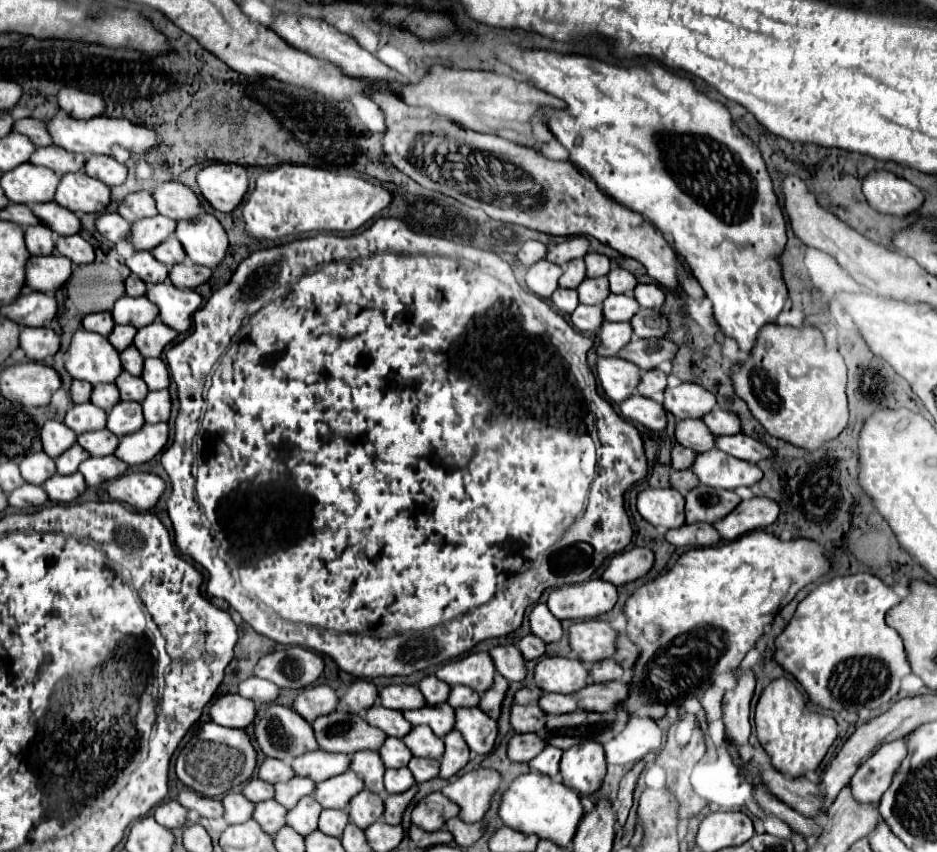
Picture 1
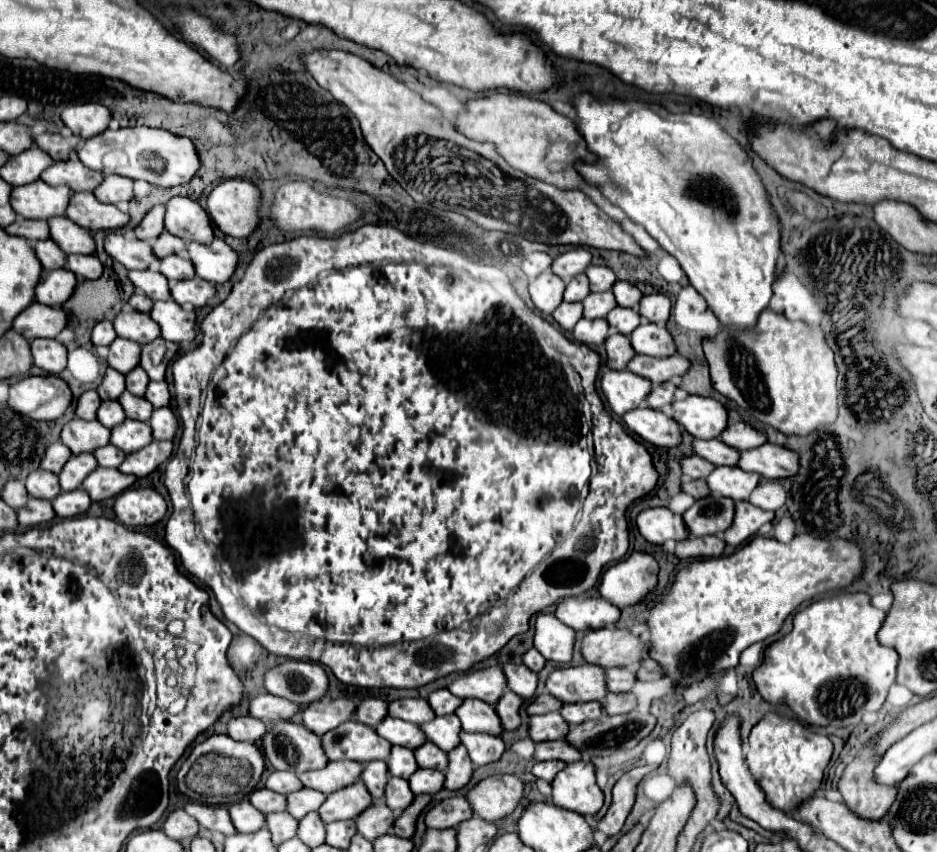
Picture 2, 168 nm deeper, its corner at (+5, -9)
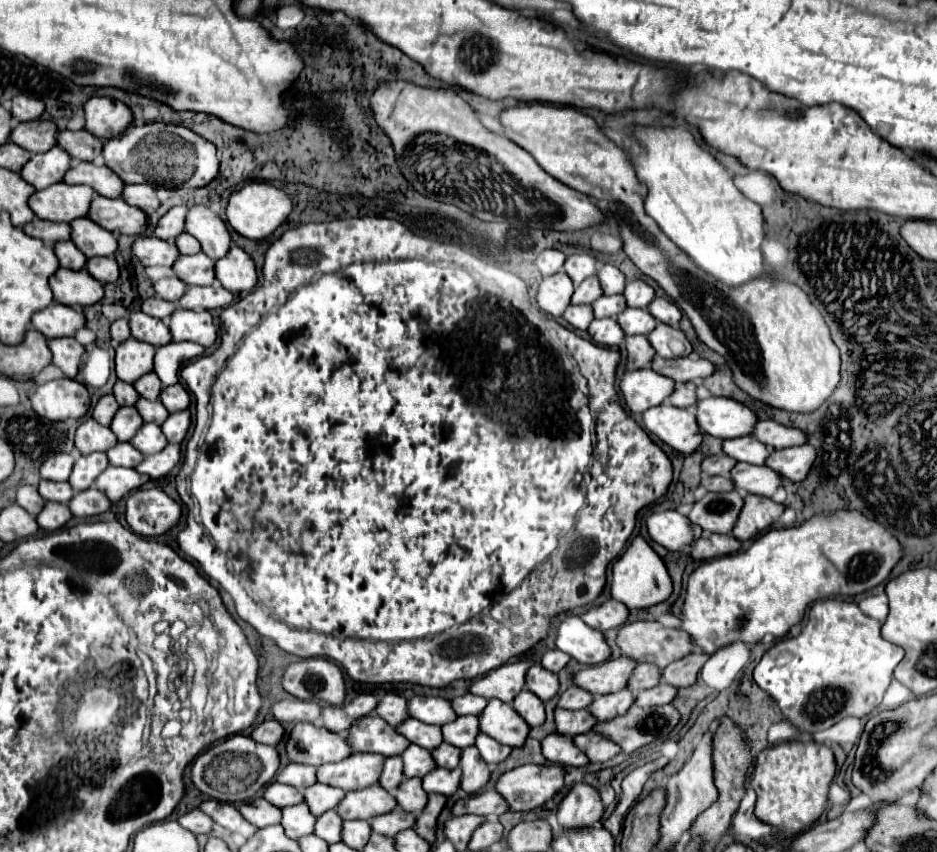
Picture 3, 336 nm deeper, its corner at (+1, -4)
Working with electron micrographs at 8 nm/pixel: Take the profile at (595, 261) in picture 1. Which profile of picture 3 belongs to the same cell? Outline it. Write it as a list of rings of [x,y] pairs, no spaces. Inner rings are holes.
[[[602,265],[598,269],[598,279],[600,279],[602,291],[606,295],[614,295],[614,293],[622,293],[624,291],[626,277],[614,265]]]

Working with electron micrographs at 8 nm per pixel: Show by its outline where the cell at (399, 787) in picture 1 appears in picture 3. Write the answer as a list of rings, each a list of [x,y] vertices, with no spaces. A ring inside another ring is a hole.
[[[412,777],[412,779],[404,779],[394,797],[398,801],[398,807],[402,807],[404,811],[410,811],[410,813],[418,813],[418,809],[424,809],[426,805],[426,791],[422,789],[420,785],[420,777]]]

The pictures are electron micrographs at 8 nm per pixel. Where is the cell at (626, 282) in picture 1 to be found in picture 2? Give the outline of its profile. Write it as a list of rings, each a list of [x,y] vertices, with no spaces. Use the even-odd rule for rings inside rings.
[[[620,280],[614,284],[612,292],[614,292],[614,296],[616,296],[618,306],[624,306],[624,308],[636,308],[638,302],[640,302],[640,298],[644,296],[634,284],[630,284],[630,282],[620,282]]]

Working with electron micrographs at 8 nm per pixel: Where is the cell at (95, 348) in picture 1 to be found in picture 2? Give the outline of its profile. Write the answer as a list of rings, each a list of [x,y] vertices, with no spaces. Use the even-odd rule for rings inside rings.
[[[112,368],[106,370],[106,376],[102,380],[102,384],[98,386],[98,394],[102,400],[118,400],[120,394],[126,390],[126,382],[124,376]]]

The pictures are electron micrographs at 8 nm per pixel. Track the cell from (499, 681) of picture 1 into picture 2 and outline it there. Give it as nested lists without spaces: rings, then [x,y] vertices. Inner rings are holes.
[[[508,690],[496,704],[496,712],[502,720],[502,726],[504,730],[518,730],[520,724],[522,724],[522,718],[520,718],[520,708],[522,708],[524,700],[514,694],[512,690]]]

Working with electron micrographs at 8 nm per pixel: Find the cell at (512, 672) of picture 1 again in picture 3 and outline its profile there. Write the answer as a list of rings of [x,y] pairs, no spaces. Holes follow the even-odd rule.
[[[532,665],[532,669],[526,673],[526,689],[538,695],[542,701],[548,701],[558,691],[558,677],[542,665]]]

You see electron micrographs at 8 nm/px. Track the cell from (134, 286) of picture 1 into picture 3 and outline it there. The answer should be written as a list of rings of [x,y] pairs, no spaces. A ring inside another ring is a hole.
[[[150,297],[142,303],[142,311],[152,315],[152,317],[158,317],[158,319],[168,319],[174,311],[174,303],[168,303],[164,299],[158,299],[158,297]]]

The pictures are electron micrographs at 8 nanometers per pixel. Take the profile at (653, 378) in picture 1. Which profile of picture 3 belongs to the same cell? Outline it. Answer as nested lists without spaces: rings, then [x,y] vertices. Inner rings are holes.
[[[688,381],[688,383],[676,383],[672,395],[668,397],[668,403],[676,405],[676,407],[692,407],[696,403],[696,383]]]

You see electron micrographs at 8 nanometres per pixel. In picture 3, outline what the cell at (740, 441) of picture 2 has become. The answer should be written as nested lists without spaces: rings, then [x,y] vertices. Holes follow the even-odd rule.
[[[772,419],[758,421],[754,425],[752,437],[758,439],[760,443],[764,443],[768,449],[784,449],[784,447],[804,443],[804,433],[800,433],[800,429],[784,427]]]

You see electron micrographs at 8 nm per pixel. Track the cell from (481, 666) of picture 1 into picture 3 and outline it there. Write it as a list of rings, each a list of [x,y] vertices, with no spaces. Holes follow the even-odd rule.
[[[528,661],[500,665],[496,669],[492,669],[490,673],[486,673],[484,677],[472,681],[470,693],[480,695],[484,699],[496,697],[504,703],[510,703],[516,697],[516,693],[520,693],[524,689],[524,677],[526,677],[526,671],[530,665],[532,663],[528,663]]]

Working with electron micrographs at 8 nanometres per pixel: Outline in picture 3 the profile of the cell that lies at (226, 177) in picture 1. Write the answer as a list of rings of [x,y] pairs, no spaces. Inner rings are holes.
[[[260,181],[242,183],[240,189],[236,189],[230,195],[228,207],[226,207],[228,223],[232,225],[232,229],[238,231],[242,237],[248,237],[248,239],[268,237],[280,223],[284,223],[284,219],[288,217],[290,211],[292,211],[292,203],[290,203],[288,195],[280,189],[276,189],[274,185],[260,183]]]

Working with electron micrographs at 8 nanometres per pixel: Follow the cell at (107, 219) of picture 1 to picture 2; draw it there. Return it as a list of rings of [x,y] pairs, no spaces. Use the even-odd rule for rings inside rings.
[[[118,232],[106,236],[104,248],[114,260],[124,264],[128,270],[146,270],[154,260],[158,260],[156,254],[152,254],[152,246],[148,242],[128,238]]]

